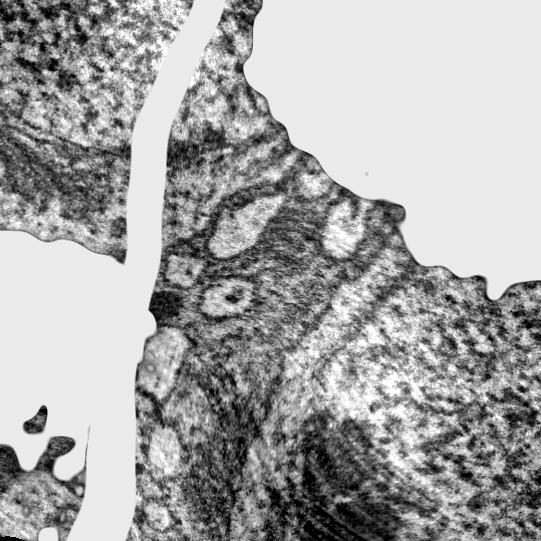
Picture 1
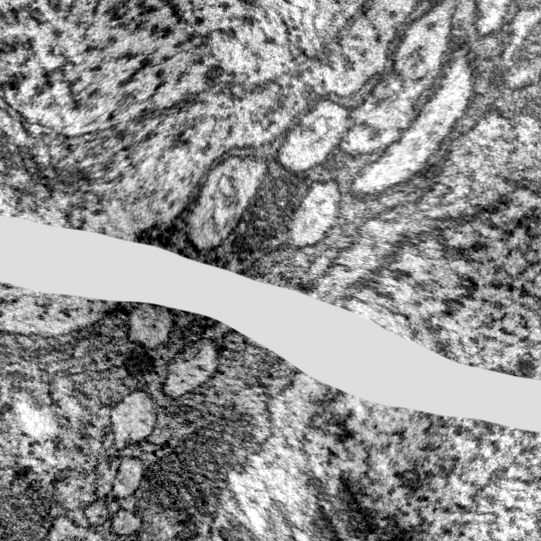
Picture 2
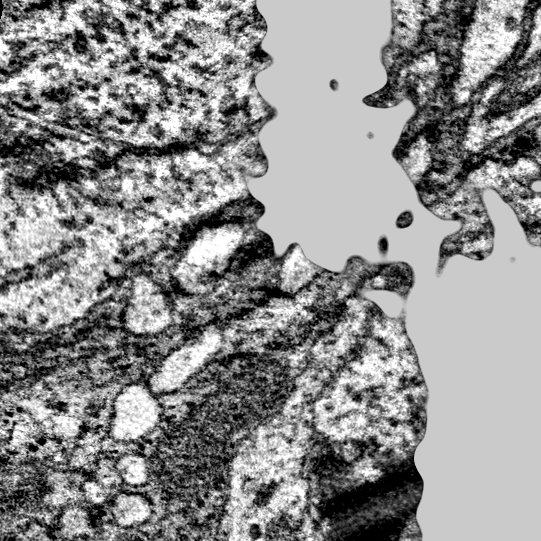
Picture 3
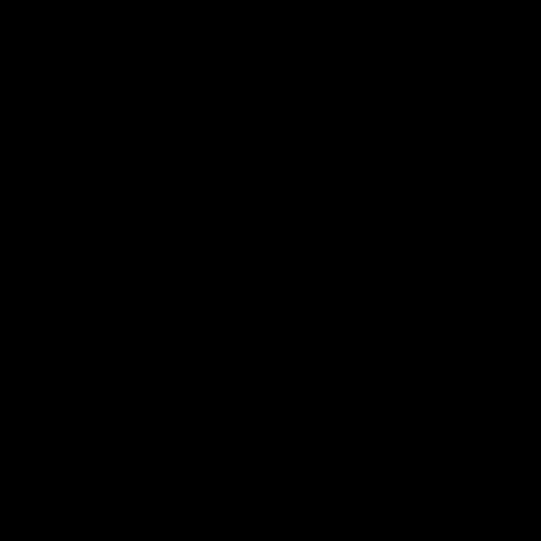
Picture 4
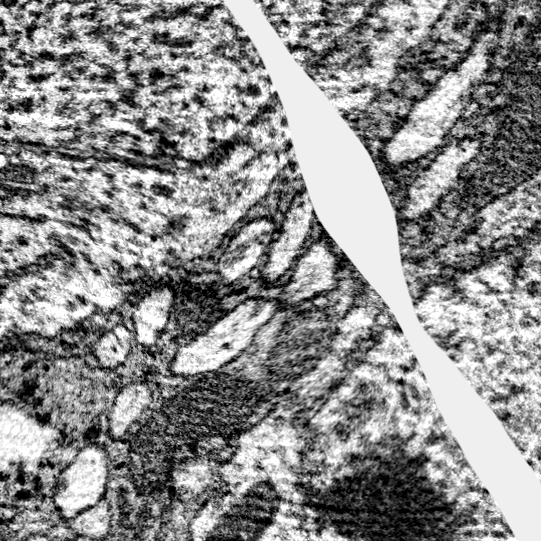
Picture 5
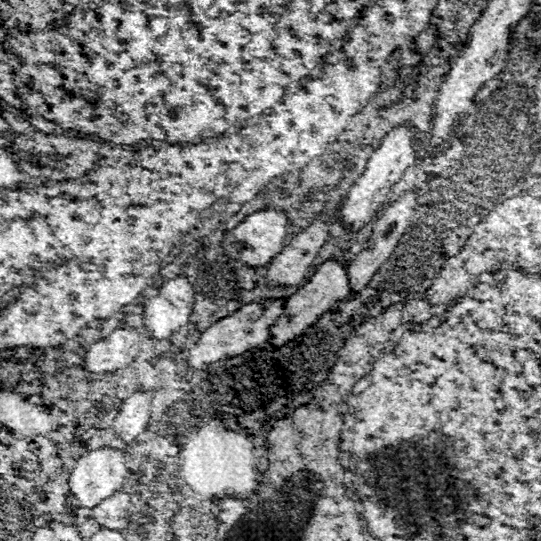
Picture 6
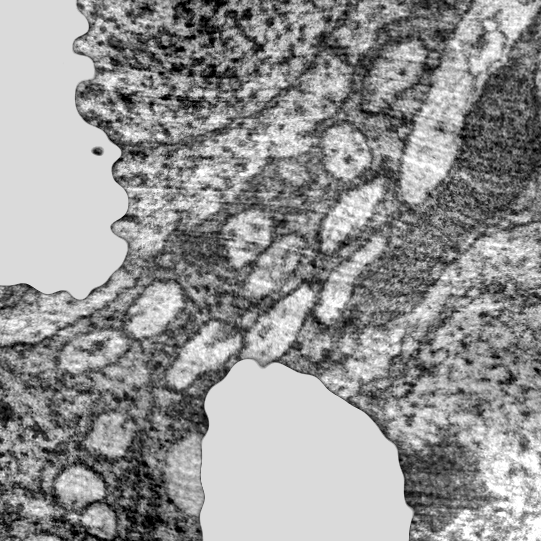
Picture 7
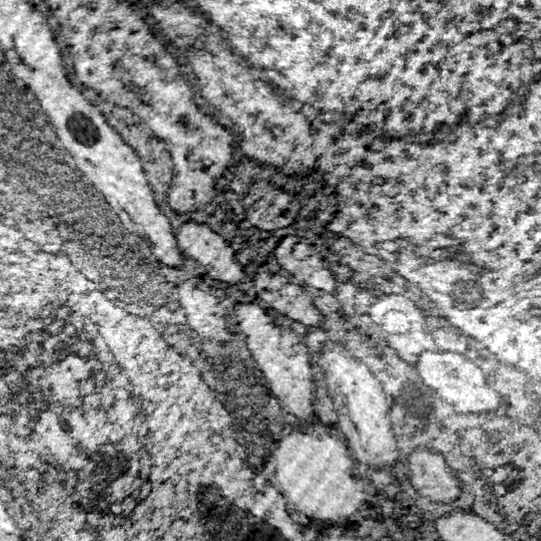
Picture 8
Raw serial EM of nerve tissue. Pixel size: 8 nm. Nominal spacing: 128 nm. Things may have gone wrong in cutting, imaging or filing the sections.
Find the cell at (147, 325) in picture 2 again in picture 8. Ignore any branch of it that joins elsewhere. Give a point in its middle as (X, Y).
(458, 380)

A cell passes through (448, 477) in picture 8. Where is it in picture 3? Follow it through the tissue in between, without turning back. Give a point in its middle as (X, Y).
(183, 364)

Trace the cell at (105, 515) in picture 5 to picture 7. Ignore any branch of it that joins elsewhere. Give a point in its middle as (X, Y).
(101, 520)

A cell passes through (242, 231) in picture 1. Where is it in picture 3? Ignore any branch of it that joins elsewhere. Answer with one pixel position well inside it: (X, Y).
(209, 253)

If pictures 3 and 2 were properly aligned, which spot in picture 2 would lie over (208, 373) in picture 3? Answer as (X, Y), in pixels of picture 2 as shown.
(192, 401)

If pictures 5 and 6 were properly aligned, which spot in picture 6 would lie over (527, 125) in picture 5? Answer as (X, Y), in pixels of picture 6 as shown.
(504, 143)

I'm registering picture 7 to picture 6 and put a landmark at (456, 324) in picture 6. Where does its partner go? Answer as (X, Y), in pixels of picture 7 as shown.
(442, 321)

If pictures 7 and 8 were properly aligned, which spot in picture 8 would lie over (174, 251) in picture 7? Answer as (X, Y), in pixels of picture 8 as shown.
(365, 260)

